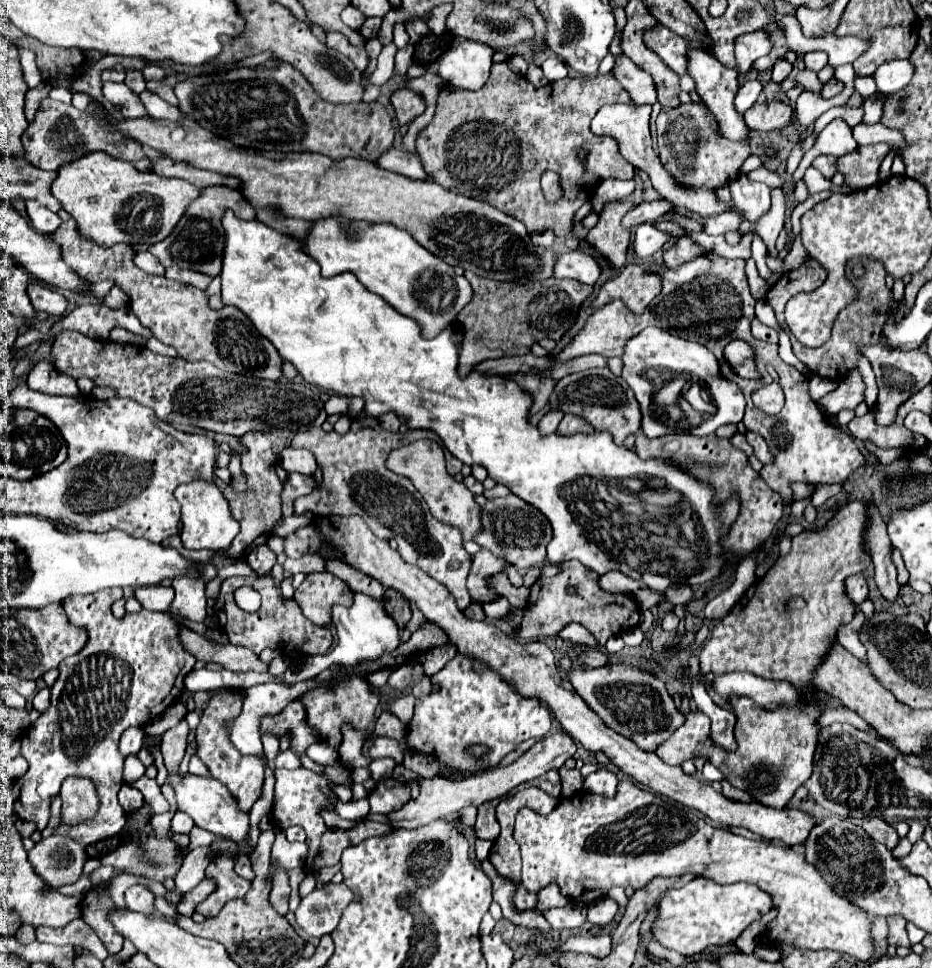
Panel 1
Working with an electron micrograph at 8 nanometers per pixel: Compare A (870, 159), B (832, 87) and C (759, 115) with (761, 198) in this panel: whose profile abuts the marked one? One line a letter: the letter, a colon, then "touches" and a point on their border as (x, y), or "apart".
A: apart
B: apart
C: apart

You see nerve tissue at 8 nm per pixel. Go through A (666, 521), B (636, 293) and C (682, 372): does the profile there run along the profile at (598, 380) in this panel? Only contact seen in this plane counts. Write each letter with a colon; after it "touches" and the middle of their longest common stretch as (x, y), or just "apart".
A: touches (611, 436)
B: apart
C: touches (635, 398)

